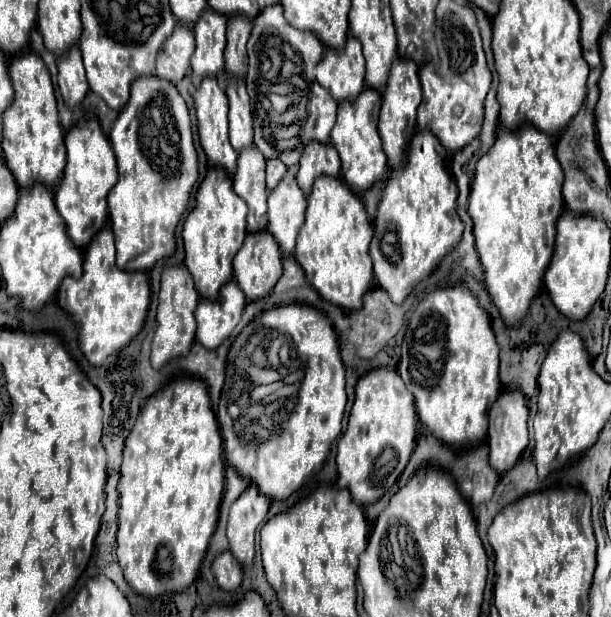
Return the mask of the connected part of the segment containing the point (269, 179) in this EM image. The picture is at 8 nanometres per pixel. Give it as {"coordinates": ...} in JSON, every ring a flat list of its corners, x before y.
{"coordinates":[[268,160,266,162,266,186,268,186,268,190,276,188,276,184,282,180,286,170,288,168,280,160]]}

